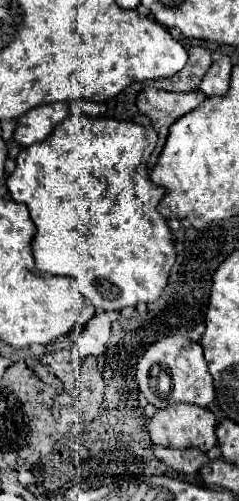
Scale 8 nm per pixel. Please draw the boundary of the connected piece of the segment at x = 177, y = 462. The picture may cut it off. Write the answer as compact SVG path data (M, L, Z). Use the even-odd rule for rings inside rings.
M151 447L155 457L165 465L173 467L177 473L195 475L201 467L209 463L209 457L199 449L171 449L171 447Z

